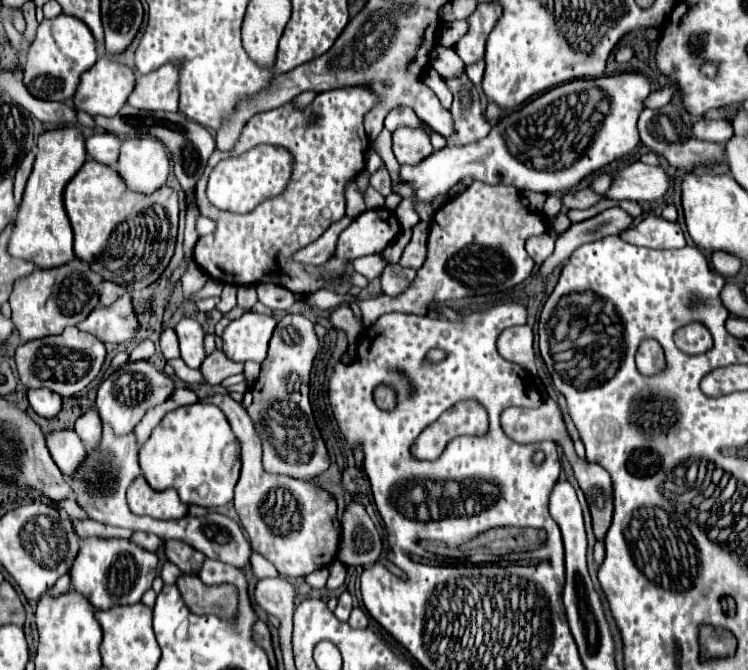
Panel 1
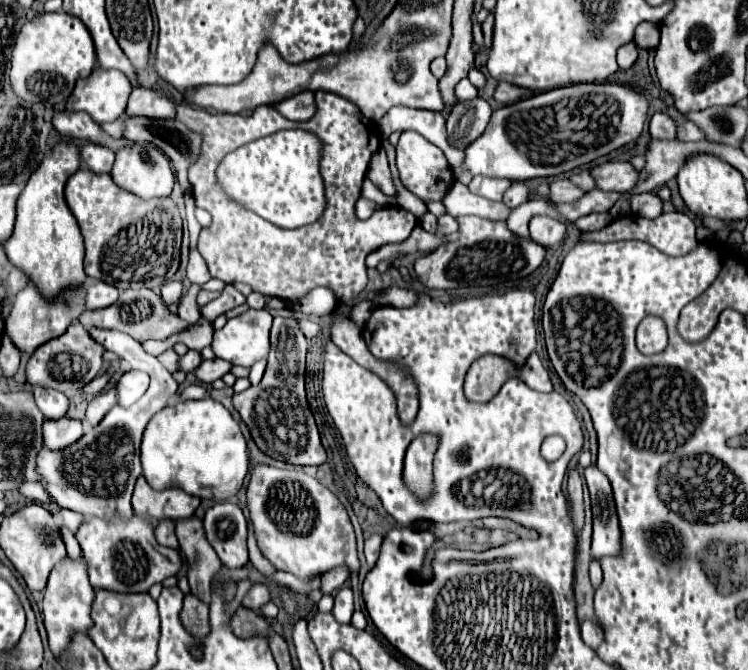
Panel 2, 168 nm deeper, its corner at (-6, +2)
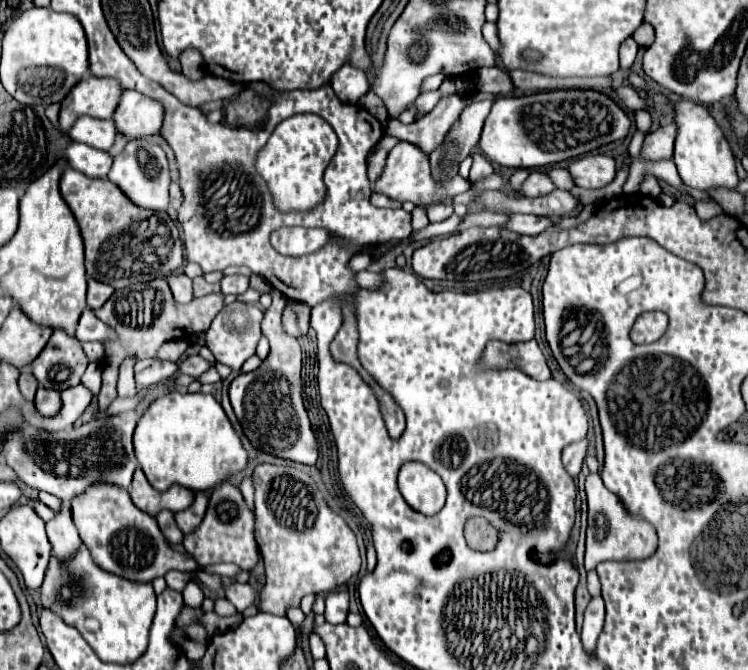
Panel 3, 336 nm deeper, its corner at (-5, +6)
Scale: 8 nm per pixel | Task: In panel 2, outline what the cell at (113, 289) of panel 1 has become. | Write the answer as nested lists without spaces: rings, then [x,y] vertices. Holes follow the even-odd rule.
[[[104,281],[86,283],[86,309],[104,309],[118,301],[118,289]]]

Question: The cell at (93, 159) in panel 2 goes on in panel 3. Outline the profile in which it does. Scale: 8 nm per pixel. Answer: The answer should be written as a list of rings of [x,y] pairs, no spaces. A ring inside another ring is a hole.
[[[71,143],[65,153],[69,167],[85,173],[87,177],[107,177],[111,169],[111,155],[85,143]]]

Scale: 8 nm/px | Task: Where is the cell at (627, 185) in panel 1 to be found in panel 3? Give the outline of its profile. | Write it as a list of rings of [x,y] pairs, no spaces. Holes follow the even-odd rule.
[[[585,154],[567,167],[573,175],[577,187],[585,189],[601,189],[607,187],[617,173],[615,159],[607,155]]]

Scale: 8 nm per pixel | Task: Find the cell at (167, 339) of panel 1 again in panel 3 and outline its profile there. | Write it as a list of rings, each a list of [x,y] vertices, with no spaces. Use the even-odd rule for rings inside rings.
[[[183,339],[181,341],[169,341],[159,349],[157,357],[159,359],[169,359],[169,361],[179,361],[179,357],[185,353],[187,347],[189,347],[189,341],[183,341]]]

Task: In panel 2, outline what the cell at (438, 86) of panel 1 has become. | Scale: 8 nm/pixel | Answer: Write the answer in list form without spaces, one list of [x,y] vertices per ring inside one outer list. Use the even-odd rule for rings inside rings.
[[[464,77],[458,85],[456,85],[456,97],[460,101],[466,101],[466,99],[474,99],[478,95],[478,89]]]

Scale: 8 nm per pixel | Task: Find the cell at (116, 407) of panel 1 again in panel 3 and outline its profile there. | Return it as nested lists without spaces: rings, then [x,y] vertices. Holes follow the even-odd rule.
[[[161,361],[161,363],[155,363],[153,367],[143,369],[141,373],[137,373],[135,375],[135,381],[137,381],[139,387],[149,387],[153,383],[159,383],[165,377],[171,377],[173,375],[173,369],[177,371],[177,363],[173,367],[173,365],[169,365],[169,361]]]

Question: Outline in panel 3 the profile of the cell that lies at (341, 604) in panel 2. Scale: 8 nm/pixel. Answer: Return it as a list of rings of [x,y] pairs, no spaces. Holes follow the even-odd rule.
[[[331,591],[325,599],[325,621],[329,623],[345,623],[349,613],[349,593],[347,591]]]

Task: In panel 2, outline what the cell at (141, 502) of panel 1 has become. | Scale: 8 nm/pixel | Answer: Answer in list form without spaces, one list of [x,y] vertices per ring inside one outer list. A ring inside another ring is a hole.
[[[138,477],[132,495],[134,513],[144,517],[154,517],[154,519],[164,519],[164,517],[186,519],[194,515],[198,505],[200,505],[198,497],[190,497],[178,487],[166,491],[154,491],[144,477]]]

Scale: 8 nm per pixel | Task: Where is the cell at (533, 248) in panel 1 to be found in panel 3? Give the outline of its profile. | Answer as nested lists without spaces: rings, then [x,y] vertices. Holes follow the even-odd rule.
[[[509,215],[509,223],[505,229],[521,233],[521,235],[539,235],[545,229],[553,225],[551,219],[547,217],[537,217],[537,215]]]

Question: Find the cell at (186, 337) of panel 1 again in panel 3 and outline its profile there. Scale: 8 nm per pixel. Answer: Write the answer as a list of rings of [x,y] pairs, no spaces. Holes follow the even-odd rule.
[[[183,273],[171,275],[167,281],[169,281],[169,287],[171,287],[173,297],[175,297],[177,303],[185,305],[185,303],[189,303],[193,299],[193,283],[191,283],[191,279],[187,275],[183,275]]]

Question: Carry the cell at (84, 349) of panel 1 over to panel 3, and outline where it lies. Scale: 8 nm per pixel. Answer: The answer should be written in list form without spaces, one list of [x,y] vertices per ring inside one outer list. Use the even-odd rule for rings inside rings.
[[[55,329],[45,349],[31,363],[31,373],[37,377],[39,385],[65,391],[81,383],[89,359],[77,341],[77,337],[67,335],[63,329]]]

